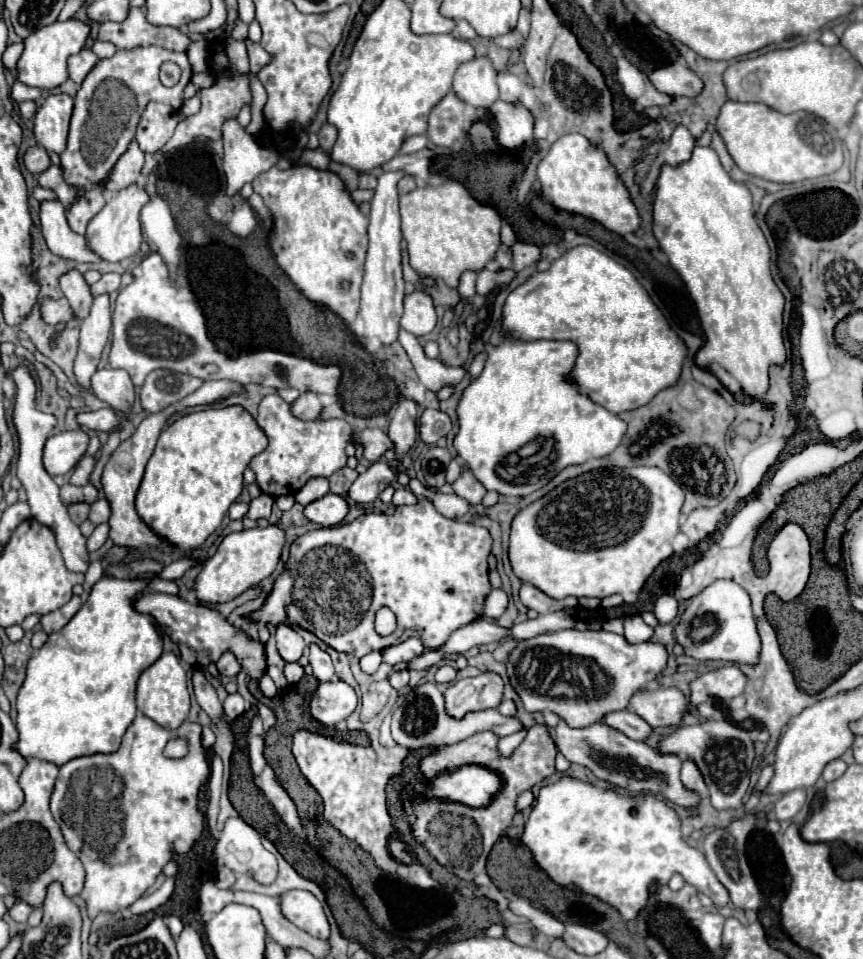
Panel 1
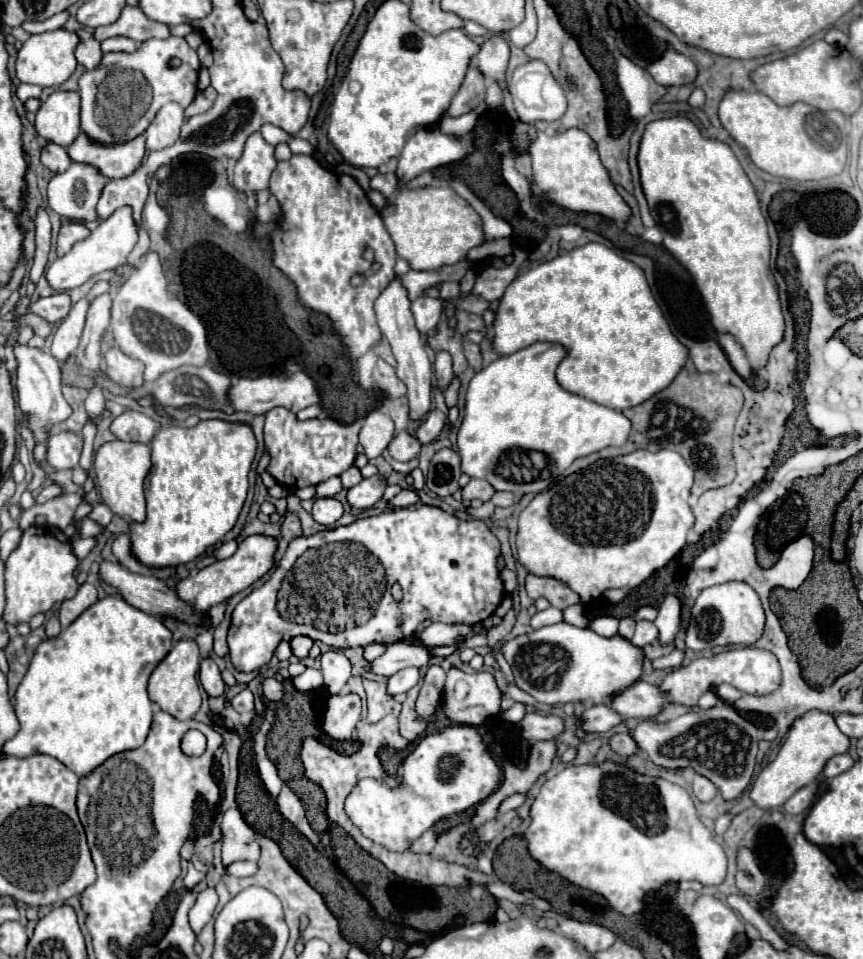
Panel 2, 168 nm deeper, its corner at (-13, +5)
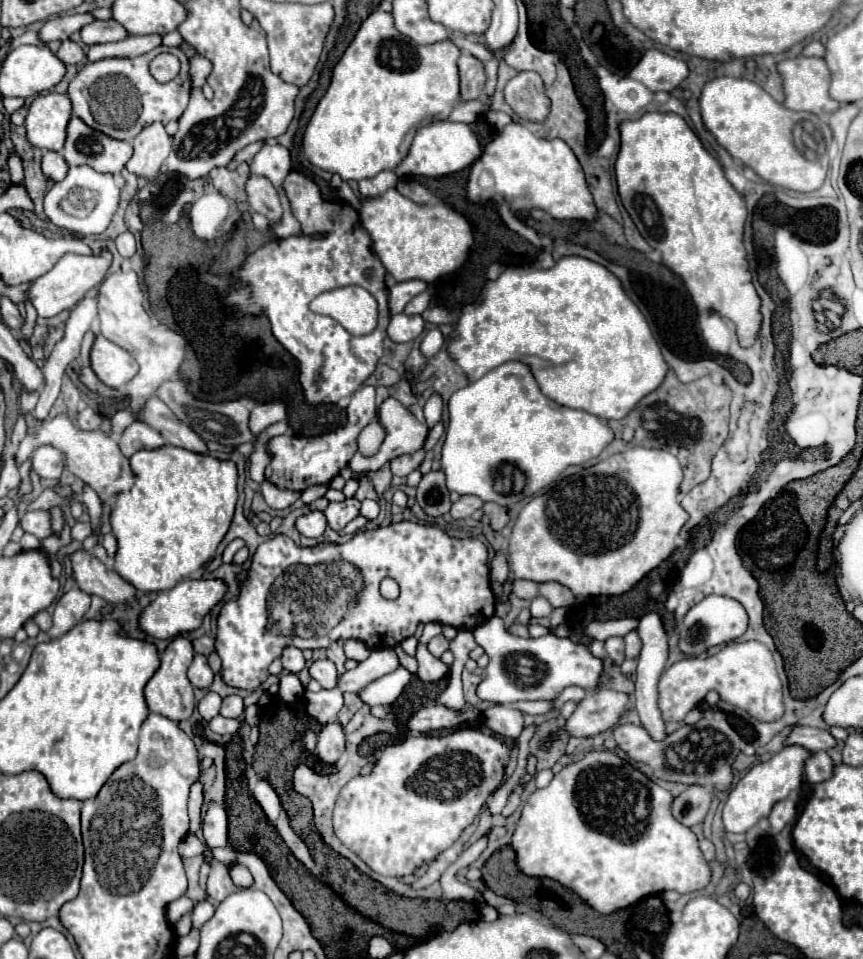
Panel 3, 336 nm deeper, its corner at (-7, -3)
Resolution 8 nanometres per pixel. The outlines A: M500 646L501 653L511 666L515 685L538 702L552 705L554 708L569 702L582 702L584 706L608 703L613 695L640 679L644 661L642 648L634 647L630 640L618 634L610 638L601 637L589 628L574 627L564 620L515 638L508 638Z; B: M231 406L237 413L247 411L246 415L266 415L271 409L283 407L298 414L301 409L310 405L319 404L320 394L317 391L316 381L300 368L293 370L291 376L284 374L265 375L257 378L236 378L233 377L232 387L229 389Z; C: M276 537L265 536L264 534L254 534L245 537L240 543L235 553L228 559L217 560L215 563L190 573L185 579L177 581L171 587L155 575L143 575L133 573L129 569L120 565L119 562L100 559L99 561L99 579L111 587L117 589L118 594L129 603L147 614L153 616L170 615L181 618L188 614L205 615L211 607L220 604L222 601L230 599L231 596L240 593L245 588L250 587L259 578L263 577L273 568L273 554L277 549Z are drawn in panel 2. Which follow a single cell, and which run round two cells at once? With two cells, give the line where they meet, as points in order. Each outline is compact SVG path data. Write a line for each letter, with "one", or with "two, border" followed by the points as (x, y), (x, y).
A: one
B: one
C: two, border (173, 587), (173, 591), (194, 613)

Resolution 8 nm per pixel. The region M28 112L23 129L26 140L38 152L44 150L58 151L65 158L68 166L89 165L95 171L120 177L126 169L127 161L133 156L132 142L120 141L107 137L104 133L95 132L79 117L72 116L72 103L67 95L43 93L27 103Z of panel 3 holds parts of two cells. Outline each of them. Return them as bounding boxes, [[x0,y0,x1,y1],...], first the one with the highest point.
[[23,93,72,152],[60,116,134,177]]

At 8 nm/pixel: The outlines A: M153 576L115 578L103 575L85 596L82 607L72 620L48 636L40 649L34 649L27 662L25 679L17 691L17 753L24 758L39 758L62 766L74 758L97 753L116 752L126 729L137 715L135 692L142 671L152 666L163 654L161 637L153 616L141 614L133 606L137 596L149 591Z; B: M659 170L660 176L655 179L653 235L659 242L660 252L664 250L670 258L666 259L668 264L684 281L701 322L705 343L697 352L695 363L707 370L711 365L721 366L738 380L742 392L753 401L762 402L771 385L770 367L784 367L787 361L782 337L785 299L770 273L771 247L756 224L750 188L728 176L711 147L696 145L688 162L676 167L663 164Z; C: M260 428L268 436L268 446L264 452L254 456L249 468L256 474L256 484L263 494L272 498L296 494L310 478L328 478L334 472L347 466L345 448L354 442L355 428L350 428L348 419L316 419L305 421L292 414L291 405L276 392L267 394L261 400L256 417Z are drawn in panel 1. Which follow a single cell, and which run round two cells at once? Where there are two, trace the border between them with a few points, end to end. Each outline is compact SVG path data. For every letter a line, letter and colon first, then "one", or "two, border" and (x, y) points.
A: one
B: one
C: one

